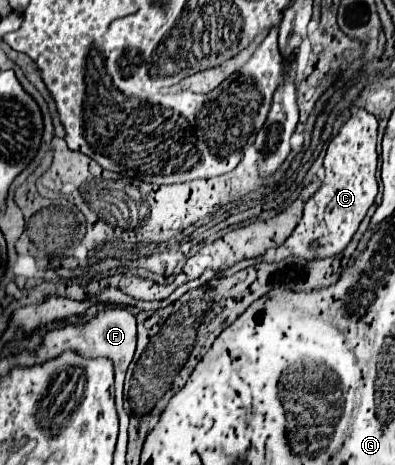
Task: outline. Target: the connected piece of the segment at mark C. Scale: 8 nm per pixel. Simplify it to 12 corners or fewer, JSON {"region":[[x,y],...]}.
{"region":[[364,109],[284,245],[252,265],[346,249],[378,194],[378,120]]}

